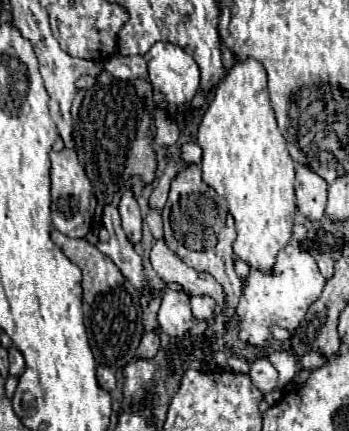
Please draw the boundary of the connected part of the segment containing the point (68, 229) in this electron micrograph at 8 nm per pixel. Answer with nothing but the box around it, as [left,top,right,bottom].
[51,148,91,238]

